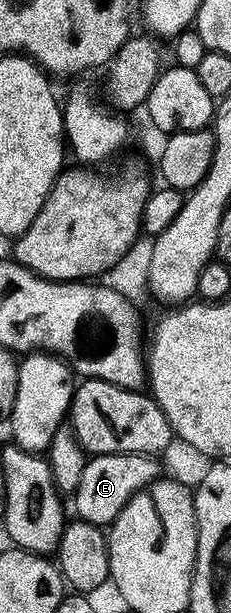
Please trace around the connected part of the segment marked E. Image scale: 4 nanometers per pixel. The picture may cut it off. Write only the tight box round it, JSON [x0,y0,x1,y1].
[74,454,160,528]

